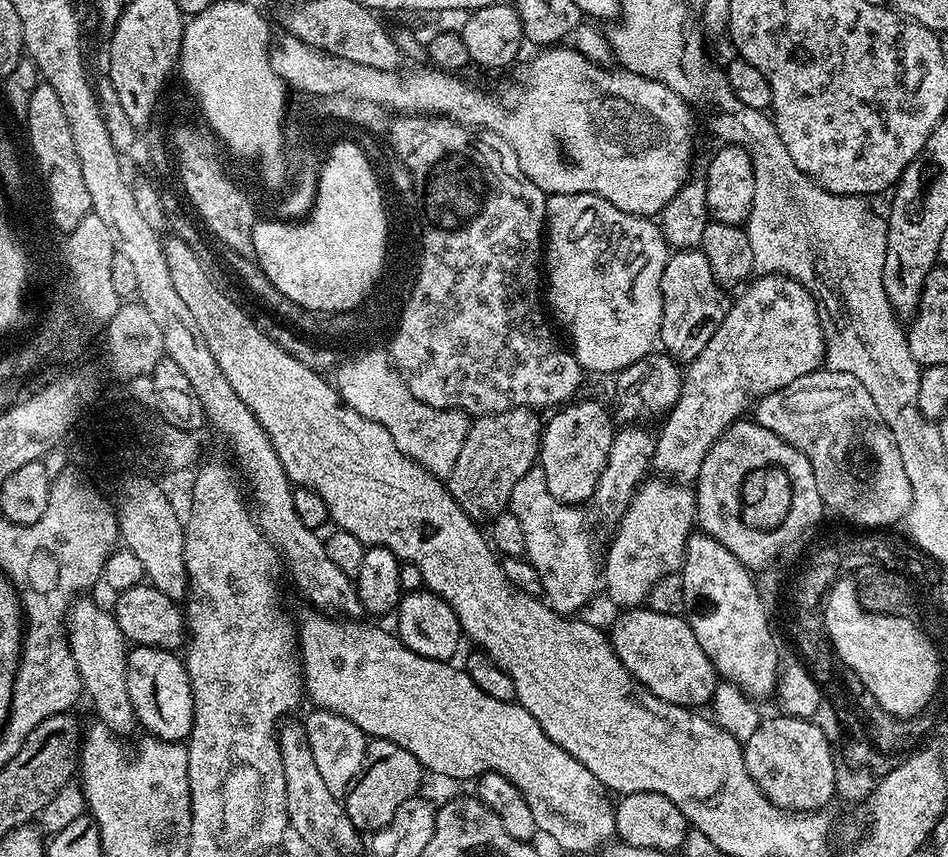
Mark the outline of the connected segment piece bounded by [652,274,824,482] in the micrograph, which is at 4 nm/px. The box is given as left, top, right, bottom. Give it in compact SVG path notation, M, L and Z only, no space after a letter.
M760 274L744 290L733 304L727 305L722 326L718 326L714 338L706 342L706 350L702 350L702 354L687 365L678 402L667 413L664 429L656 436L656 453L652 462L655 471L660 471L657 473L665 477L680 482L695 481L714 442L747 413L744 412L747 408L749 411L766 394L782 390L782 386L790 386L790 382L817 371L824 364L822 313L814 297L797 280L779 274Z

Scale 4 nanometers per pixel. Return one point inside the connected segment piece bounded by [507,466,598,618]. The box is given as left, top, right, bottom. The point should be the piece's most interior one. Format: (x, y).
(557, 544)

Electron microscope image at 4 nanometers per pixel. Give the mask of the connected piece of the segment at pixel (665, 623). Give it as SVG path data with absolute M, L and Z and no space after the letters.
M637 606L619 614L621 616L613 622L612 632L610 631L612 649L618 654L618 658L634 680L646 686L658 698L671 704L700 706L696 704L707 705L711 701L718 683L716 670L712 667L710 658L706 658L702 646L698 646L694 630L683 615L658 613L649 606Z

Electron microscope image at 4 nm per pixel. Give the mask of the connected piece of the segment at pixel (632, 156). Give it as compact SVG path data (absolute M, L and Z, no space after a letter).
M548 46L533 58L529 64L521 63L520 81L517 84L508 84L501 90L500 96L495 96L492 92L483 92L480 88L471 88L468 84L463 84L459 80L459 75L449 74L445 71L439 71L435 67L420 68L417 72L404 73L404 70L393 70L391 68L368 68L368 89L367 95L371 97L372 103L381 110L389 110L393 108L393 113L407 114L409 116L418 116L421 114L431 114L434 116L442 116L450 120L456 121L470 128L484 129L489 132L496 132L508 143L514 150L514 154L518 154L518 166L522 166L522 174L526 174L526 178L530 178L545 194L557 196L558 194L578 194L579 192L592 192L596 196L600 196L606 202L610 202L614 206L618 206L618 210L629 212L635 216L645 218L655 217L666 206L666 202L670 202L670 198L674 198L674 194L678 194L680 187L690 179L688 167L692 164L692 139L695 138L696 132L692 129L692 112L689 101L683 100L678 94L674 94L674 90L666 87L661 80L651 80L646 76L639 76L634 72L621 70L616 68L604 68L603 63L591 60L589 56L584 56L577 52L575 47L568 46Z

